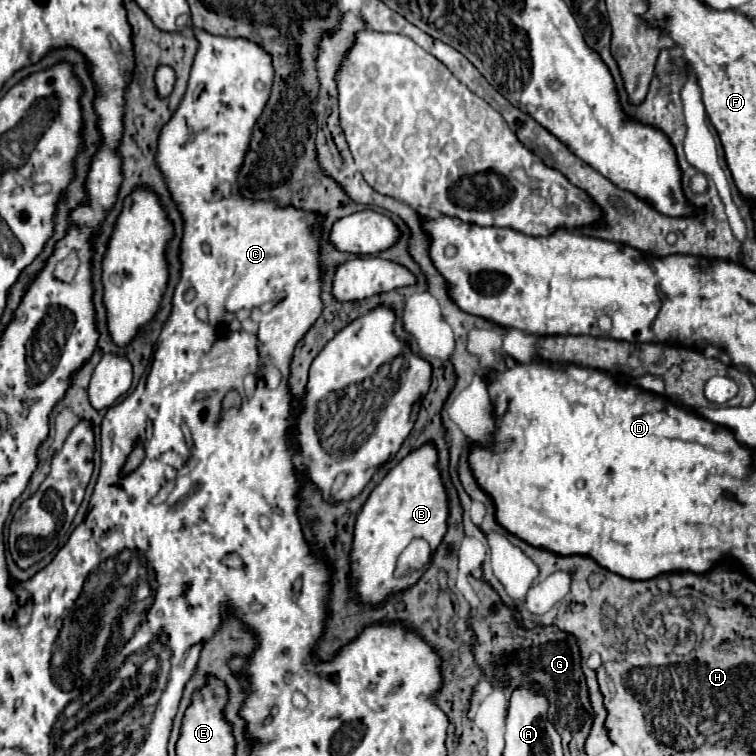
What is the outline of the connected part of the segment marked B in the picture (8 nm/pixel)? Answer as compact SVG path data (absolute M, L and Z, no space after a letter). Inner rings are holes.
M424 443L420 449L408 453L392 471L388 471L388 475L370 493L356 519L354 545L350 555L350 577L354 581L356 595L364 603L380 605L386 597L414 585L426 567L398 577L398 557L414 537L432 541L432 551L436 551L446 533L448 515L448 493L438 469L438 449L434 443Z

